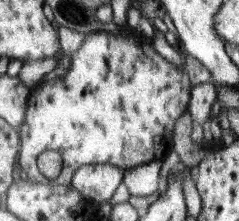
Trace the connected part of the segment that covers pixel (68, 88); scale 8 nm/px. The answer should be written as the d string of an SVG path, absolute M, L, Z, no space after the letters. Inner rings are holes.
M128 28L127 38L120 38L117 35L111 35L102 31L92 32L88 39L82 43L82 46L76 53L73 54L72 65L70 71L66 73L64 79L59 81L52 81L51 83L44 83L36 85L35 89L32 87L30 96L28 97L25 120L18 128L21 138L21 149L19 150L19 158L17 164L20 165L23 176L34 183L50 184L54 186L71 185L71 179L77 168L92 164L110 164L118 168L124 168L126 173L131 173L138 170L143 165L151 161L159 161L160 158L165 158L172 151L172 134L174 134L174 124L176 120L189 110L189 102L191 95L191 82L189 76L182 69L178 69L176 65L166 61L152 45L152 39L147 39L135 28ZM45 150L57 150L60 152L64 160L62 170L58 178L52 181L47 181L38 169L36 159Z

